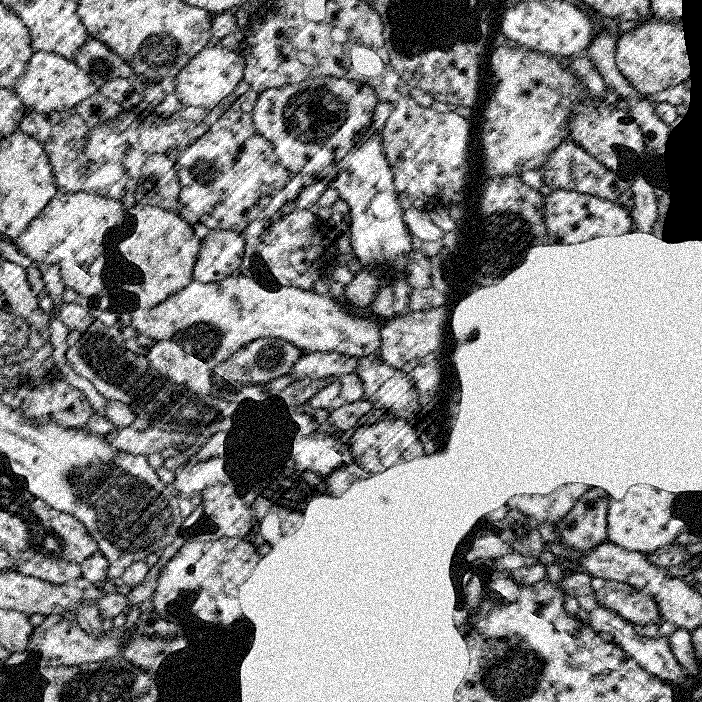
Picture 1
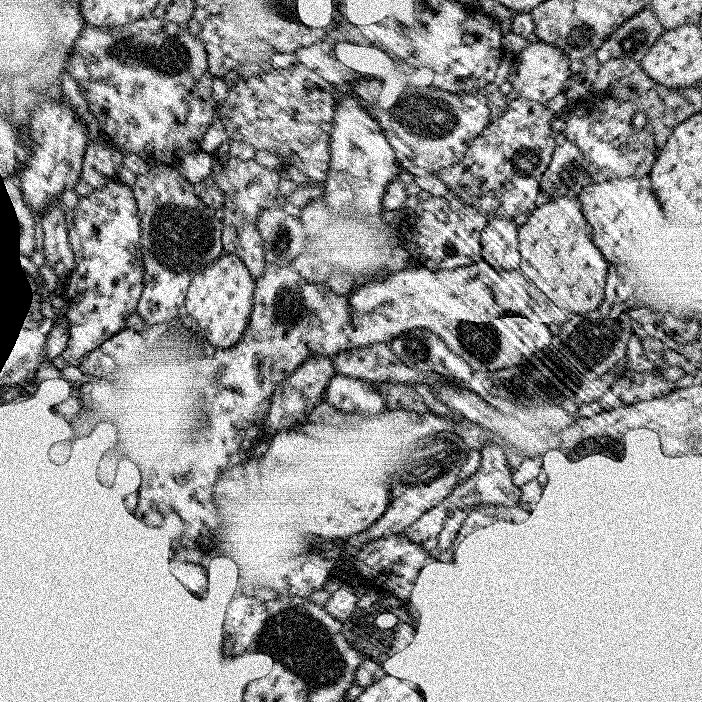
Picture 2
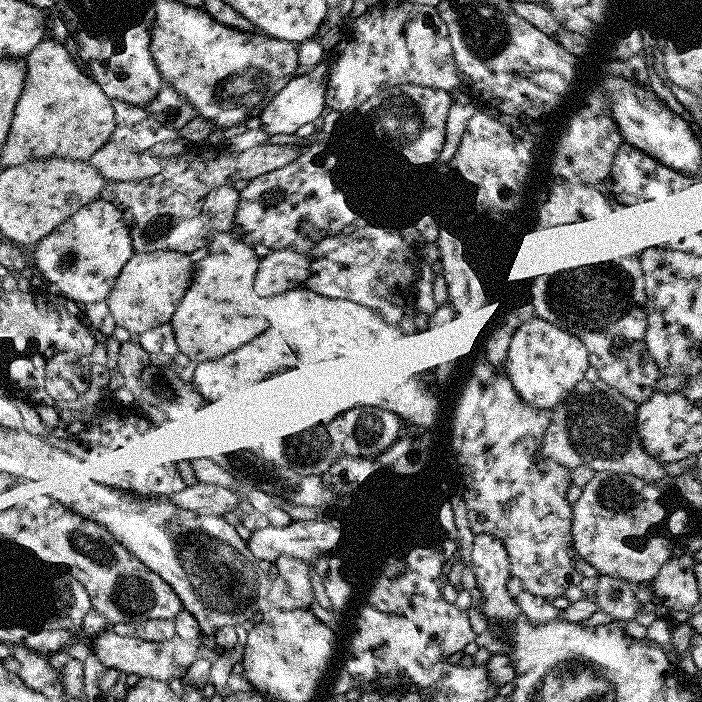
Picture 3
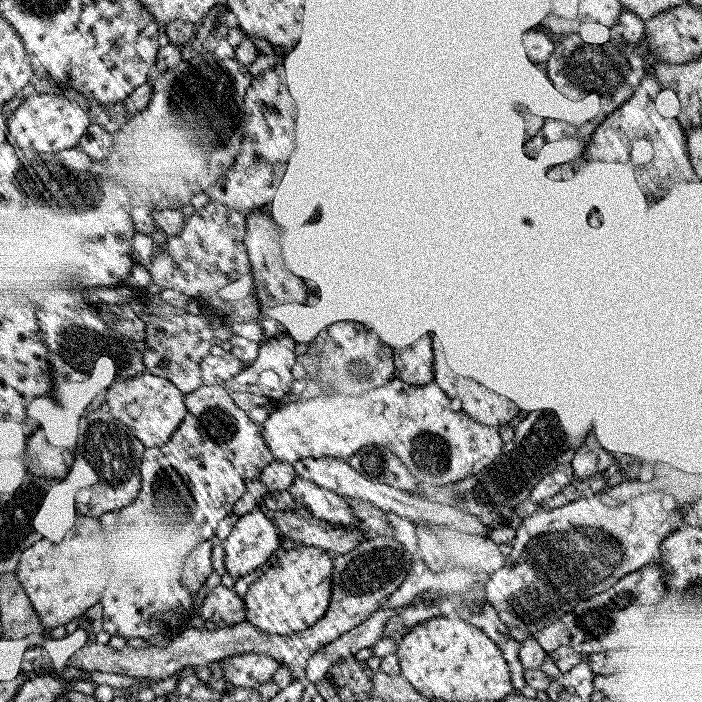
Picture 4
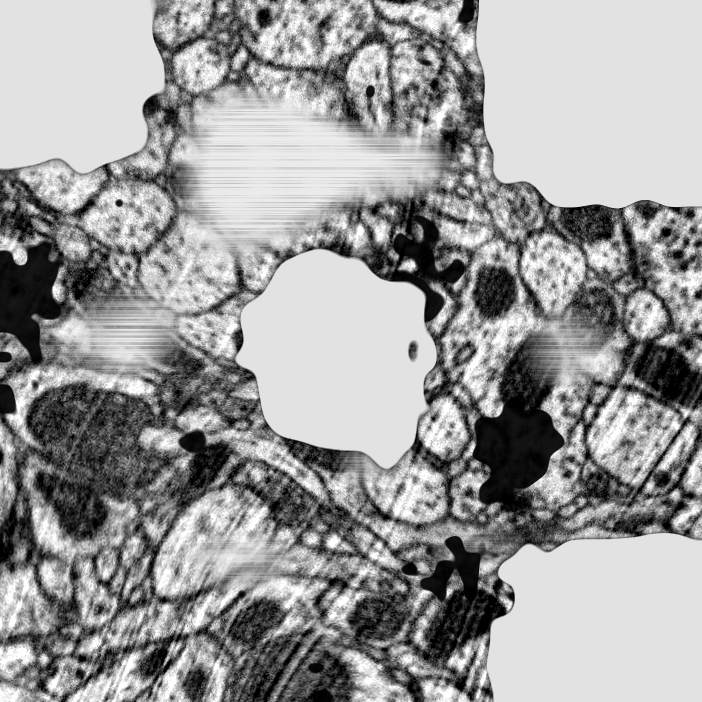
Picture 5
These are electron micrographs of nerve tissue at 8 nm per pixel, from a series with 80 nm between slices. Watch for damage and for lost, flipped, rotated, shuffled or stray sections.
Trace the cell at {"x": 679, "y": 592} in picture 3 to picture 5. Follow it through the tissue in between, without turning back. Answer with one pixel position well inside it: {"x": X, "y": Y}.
{"x": 666, "y": 474}

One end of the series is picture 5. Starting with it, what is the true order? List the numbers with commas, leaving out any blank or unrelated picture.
5, 4, 2, 1, 3

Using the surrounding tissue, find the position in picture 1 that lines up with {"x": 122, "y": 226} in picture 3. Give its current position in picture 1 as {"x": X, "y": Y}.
{"x": 42, "y": 163}

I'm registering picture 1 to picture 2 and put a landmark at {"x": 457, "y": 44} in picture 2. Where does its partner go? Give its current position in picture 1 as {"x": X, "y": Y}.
{"x": 286, "y": 39}

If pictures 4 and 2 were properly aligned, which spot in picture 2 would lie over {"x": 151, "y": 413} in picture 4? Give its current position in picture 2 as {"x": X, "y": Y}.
{"x": 223, "y": 306}

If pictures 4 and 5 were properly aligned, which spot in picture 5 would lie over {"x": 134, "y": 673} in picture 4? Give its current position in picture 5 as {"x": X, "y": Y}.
{"x": 550, "y": 540}

